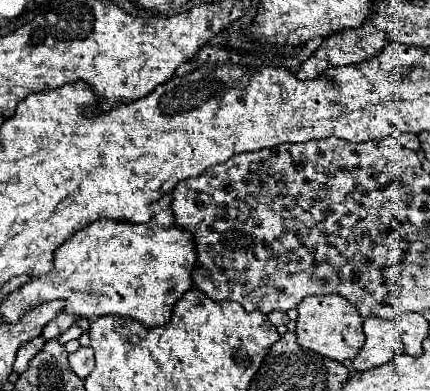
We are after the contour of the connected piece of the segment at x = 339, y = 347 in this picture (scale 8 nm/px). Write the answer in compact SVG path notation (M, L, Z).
M321 295L321 297L307 297L297 305L297 343L303 349L315 351L323 357L335 361L351 361L361 345L363 345L363 319L357 309L341 295Z

